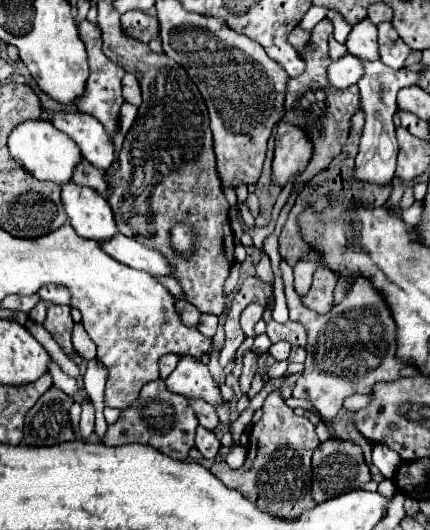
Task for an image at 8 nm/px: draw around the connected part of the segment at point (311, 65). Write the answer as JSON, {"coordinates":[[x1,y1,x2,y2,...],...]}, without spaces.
{"coordinates":[[324,18,322,22,318,22,314,26,314,30,310,32,312,40,300,52,300,56,306,62,306,70,304,70,302,76,288,80,286,102,284,102,286,110,284,110,284,118,282,120,288,122,288,124,294,124,298,128,302,128,304,134,308,134,308,140,312,142,312,146,314,146,312,160,308,162,306,170,294,182,294,194,300,194,306,188,306,184,308,184,306,176,320,174,342,152,342,146,346,144,346,138,348,138,350,116,360,106,358,88,356,86,350,86,350,90,336,90,326,80,326,68,330,64,330,58,328,58,328,38,330,38,330,34,332,34,330,20]]}

